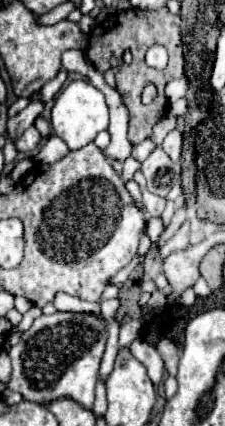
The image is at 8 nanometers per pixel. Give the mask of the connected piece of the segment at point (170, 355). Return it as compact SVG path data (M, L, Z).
M161 339L161 341L157 343L157 351L159 351L159 355L161 355L163 363L165 363L165 371L167 371L169 375L177 375L179 351L177 351L177 347L173 345L173 341L169 341L169 339Z

